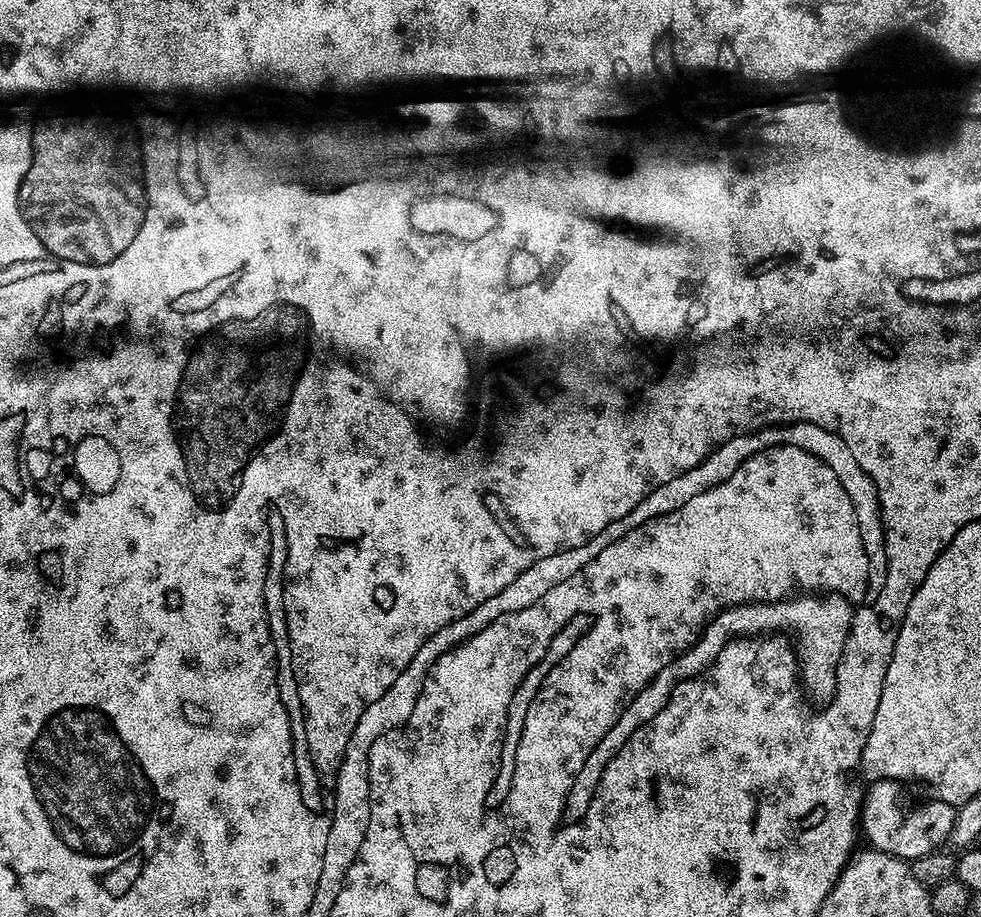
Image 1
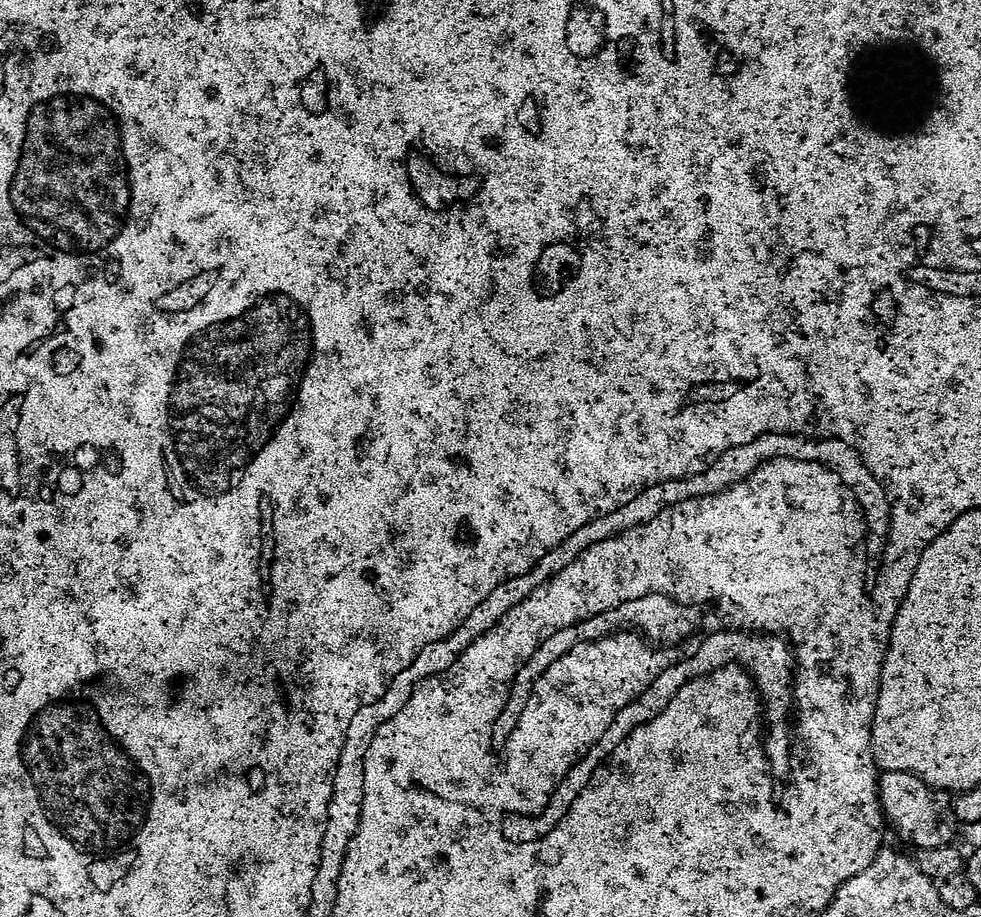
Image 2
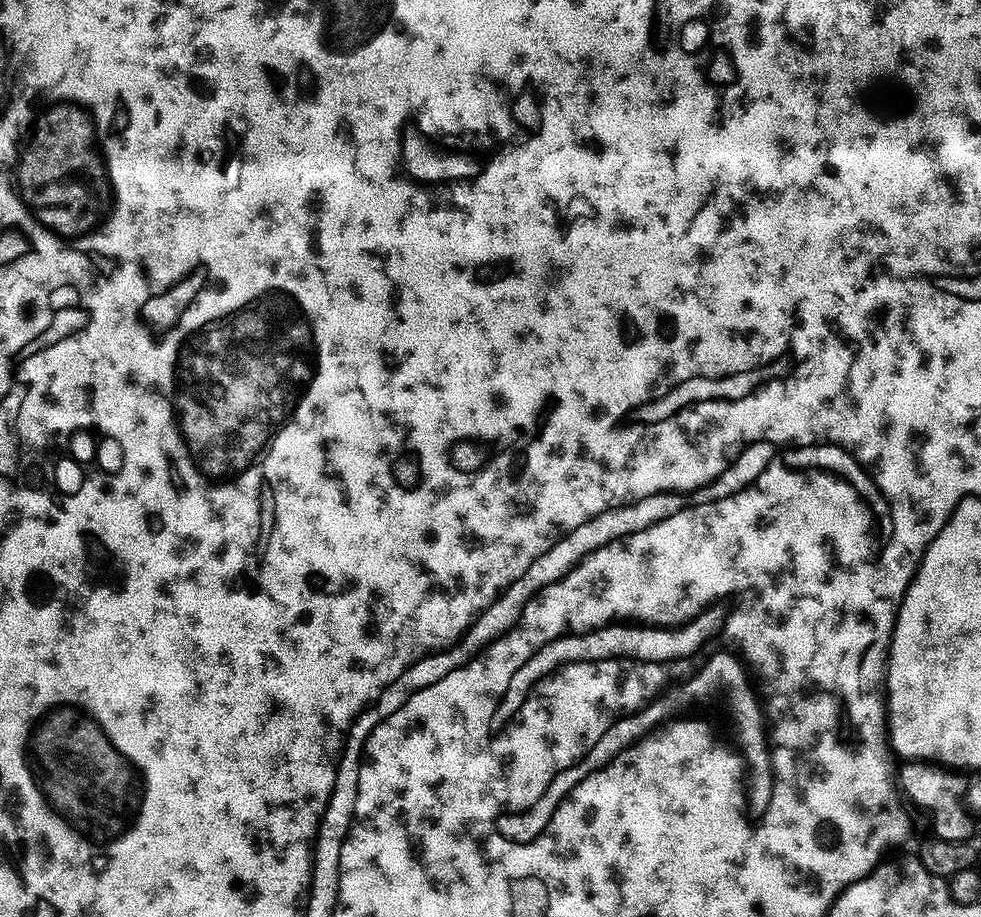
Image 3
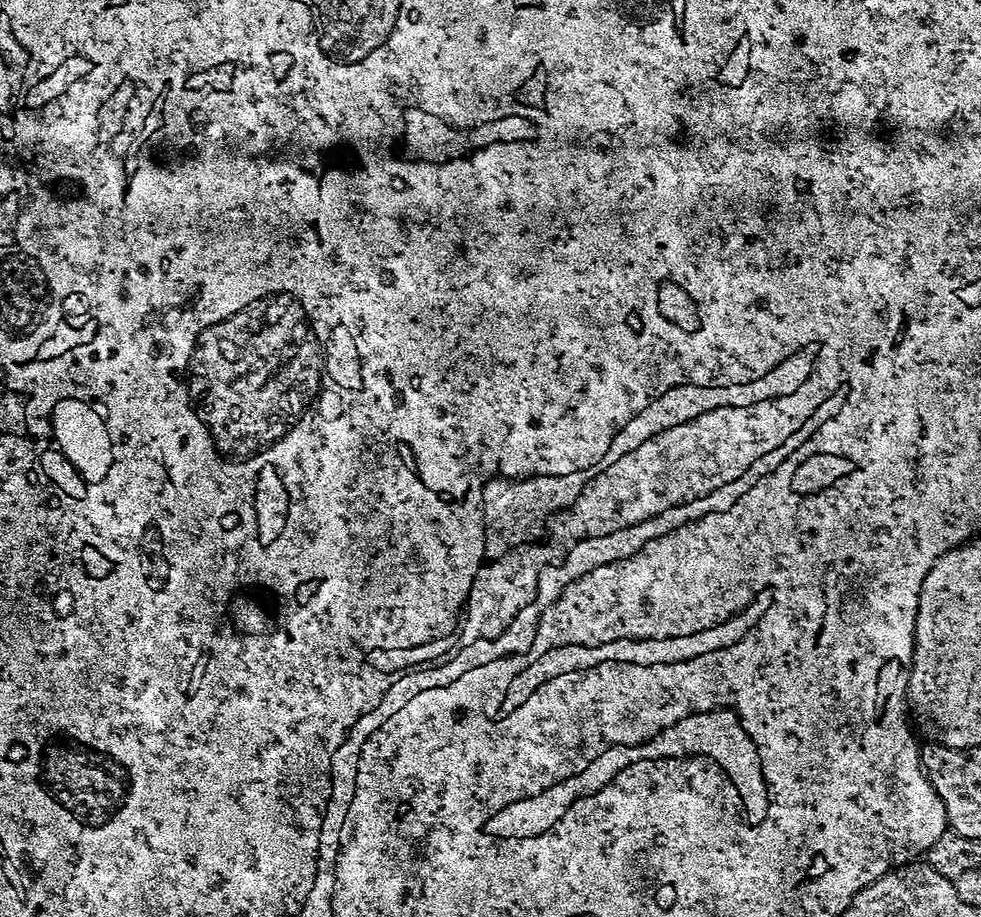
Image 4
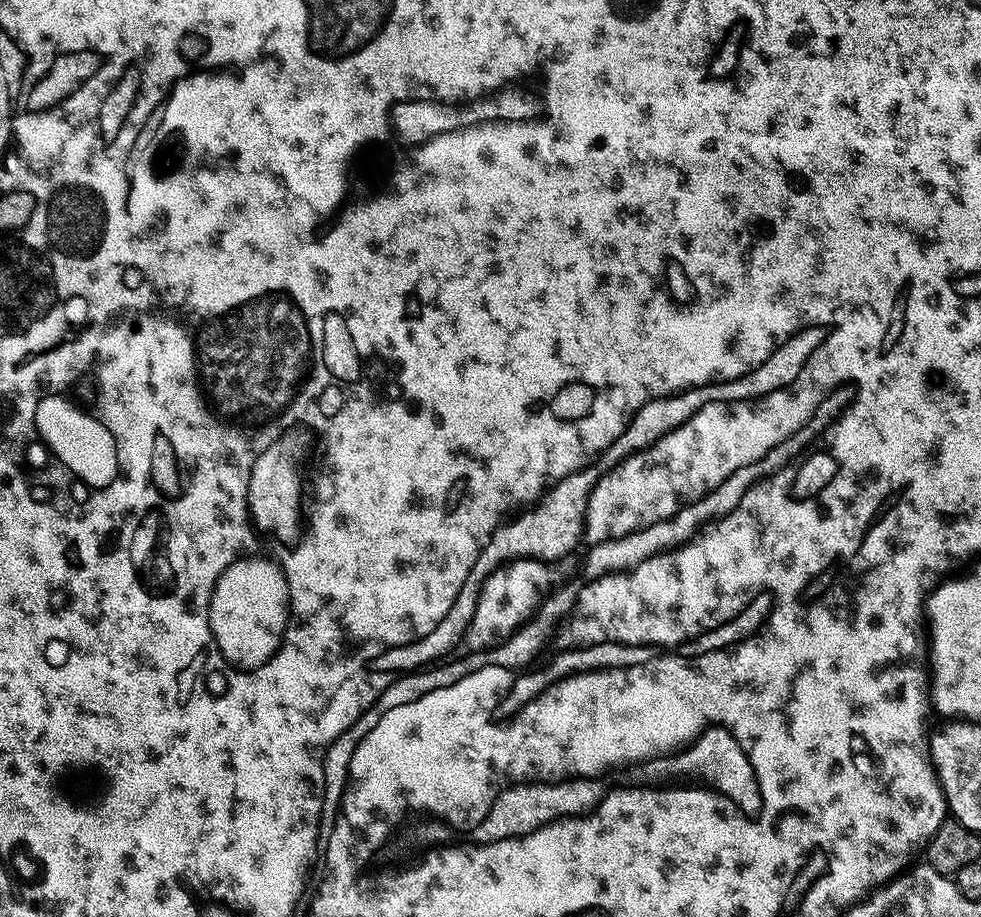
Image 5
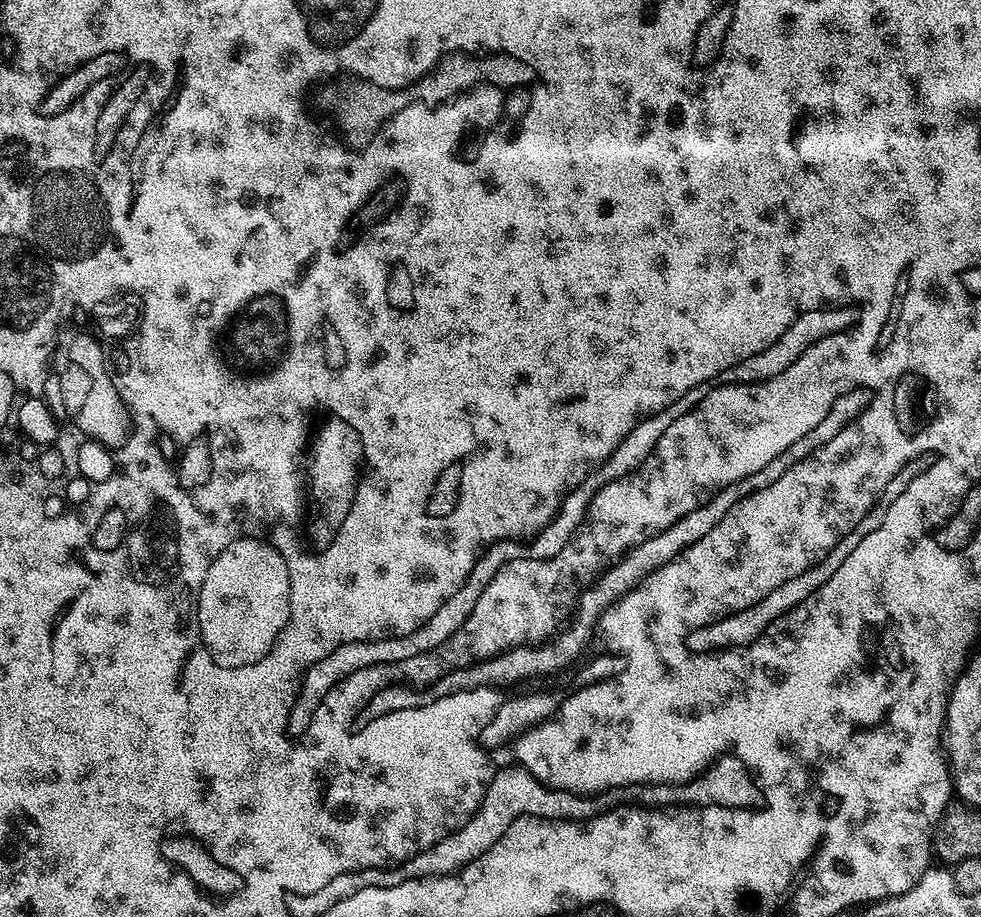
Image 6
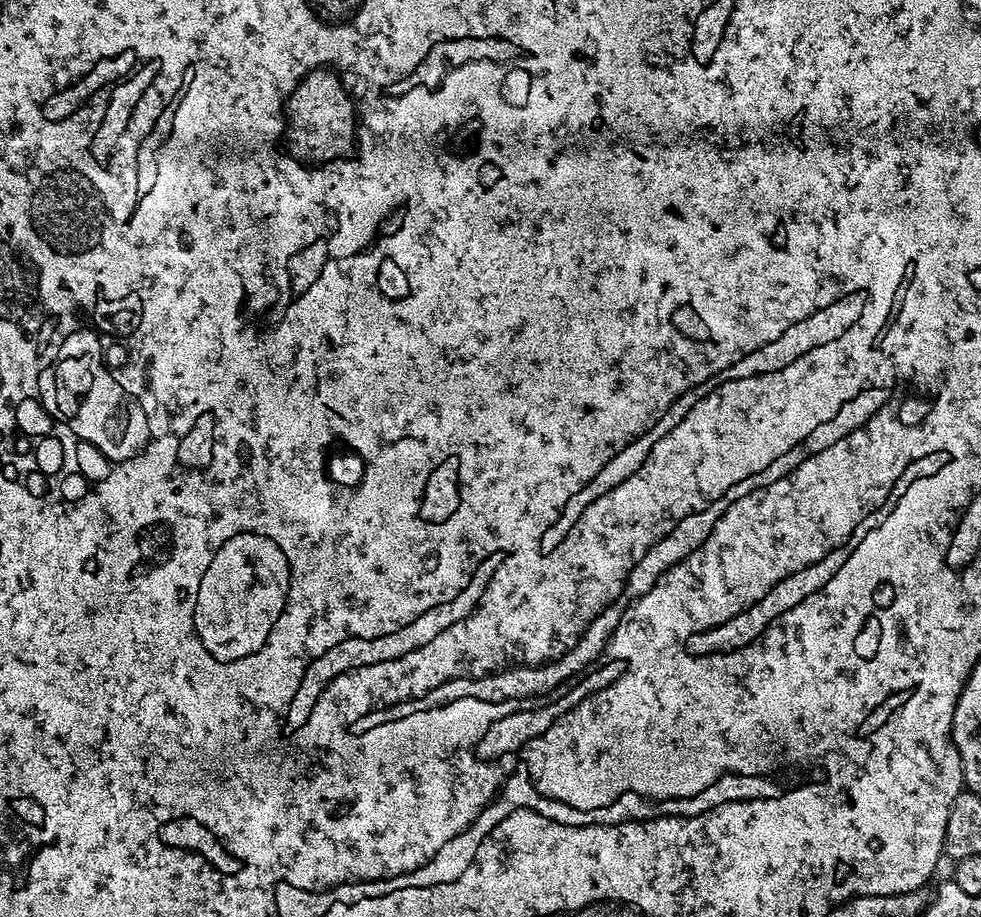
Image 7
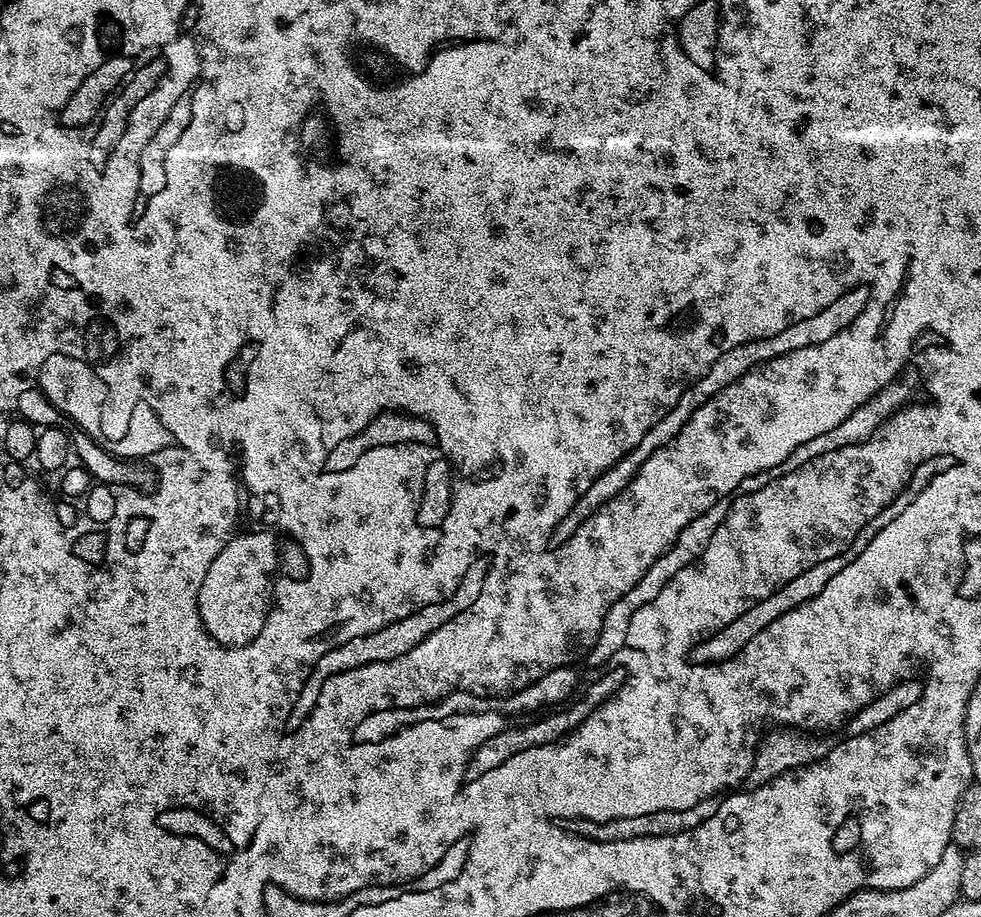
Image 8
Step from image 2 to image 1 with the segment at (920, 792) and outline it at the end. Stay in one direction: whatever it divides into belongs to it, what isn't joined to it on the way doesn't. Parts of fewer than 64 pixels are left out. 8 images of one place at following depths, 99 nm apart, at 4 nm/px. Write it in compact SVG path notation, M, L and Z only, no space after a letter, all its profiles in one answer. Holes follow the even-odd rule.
M874 780L867 787L862 796L858 828L863 839L864 836L868 839L867 847L871 851L885 852L911 862L922 858L922 854L930 854L948 844L957 808L935 798L907 808L904 805L904 792L900 789L903 787L895 780Z

